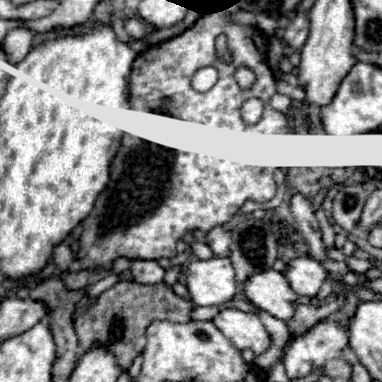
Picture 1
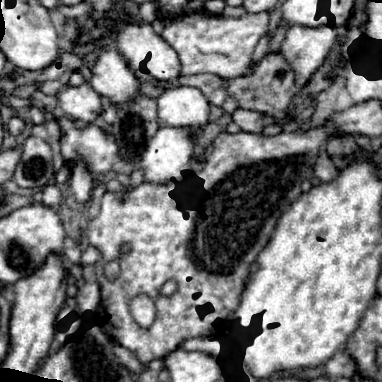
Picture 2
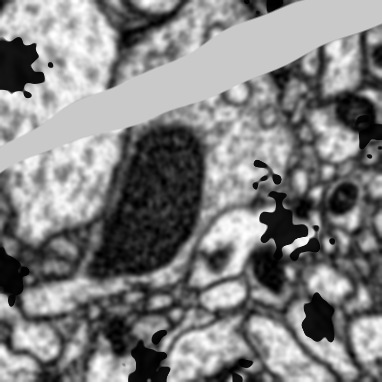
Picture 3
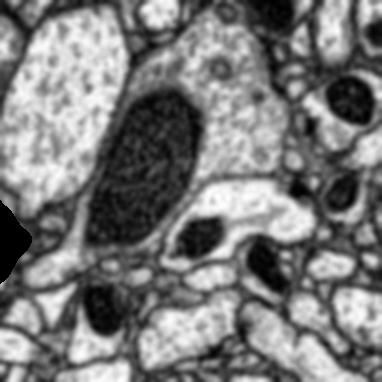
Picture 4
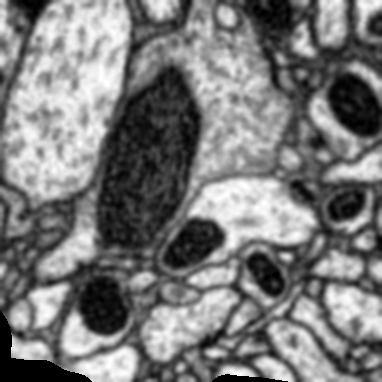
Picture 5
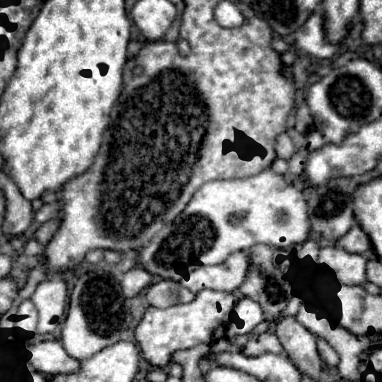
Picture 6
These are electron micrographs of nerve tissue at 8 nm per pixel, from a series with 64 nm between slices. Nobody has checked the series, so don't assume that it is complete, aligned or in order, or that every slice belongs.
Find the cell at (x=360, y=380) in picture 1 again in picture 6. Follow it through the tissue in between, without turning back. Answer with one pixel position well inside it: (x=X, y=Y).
(x=380, y=360)

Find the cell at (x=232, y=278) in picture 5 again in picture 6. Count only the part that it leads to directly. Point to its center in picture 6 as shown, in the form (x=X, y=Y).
(x=230, y=276)

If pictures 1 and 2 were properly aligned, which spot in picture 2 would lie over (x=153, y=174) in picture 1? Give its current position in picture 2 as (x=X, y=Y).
(x=223, y=223)

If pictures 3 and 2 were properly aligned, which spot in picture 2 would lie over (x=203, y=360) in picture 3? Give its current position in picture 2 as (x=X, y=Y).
(x=216, y=40)

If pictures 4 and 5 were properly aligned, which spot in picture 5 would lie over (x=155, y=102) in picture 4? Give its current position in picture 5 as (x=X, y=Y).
(x=152, y=106)

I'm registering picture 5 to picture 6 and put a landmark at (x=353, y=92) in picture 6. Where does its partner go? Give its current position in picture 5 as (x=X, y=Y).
(x=358, y=99)

